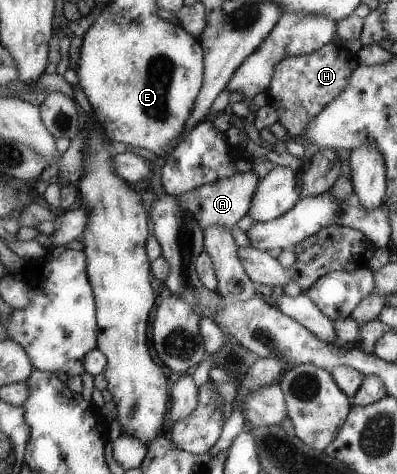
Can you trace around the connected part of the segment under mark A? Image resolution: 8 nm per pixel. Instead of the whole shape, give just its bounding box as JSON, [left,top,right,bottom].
[174,171,260,232]

